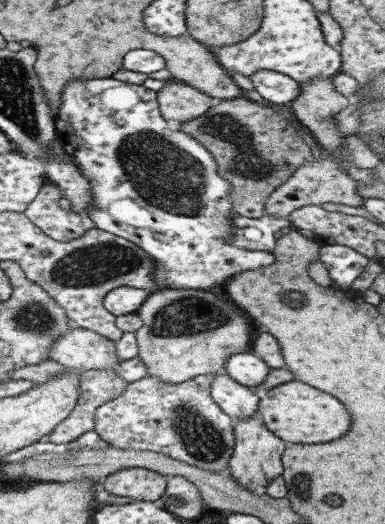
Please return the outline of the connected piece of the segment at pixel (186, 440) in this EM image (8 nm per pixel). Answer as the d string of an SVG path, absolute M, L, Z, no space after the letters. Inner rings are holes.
M215 373L195 376L180 384L168 384L156 377L146 376L131 382L114 400L101 404L96 411L95 431L109 446L119 449L154 451L202 470L220 473L228 470L235 447L234 420L214 402L211 384Z

